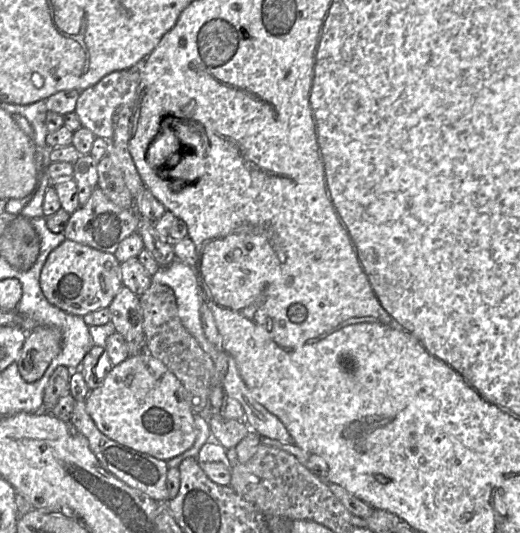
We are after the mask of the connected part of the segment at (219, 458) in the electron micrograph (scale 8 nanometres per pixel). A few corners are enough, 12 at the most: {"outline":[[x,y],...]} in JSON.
{"outline":[[214,440],[196,457],[214,483],[229,486],[232,466],[227,450]]}

